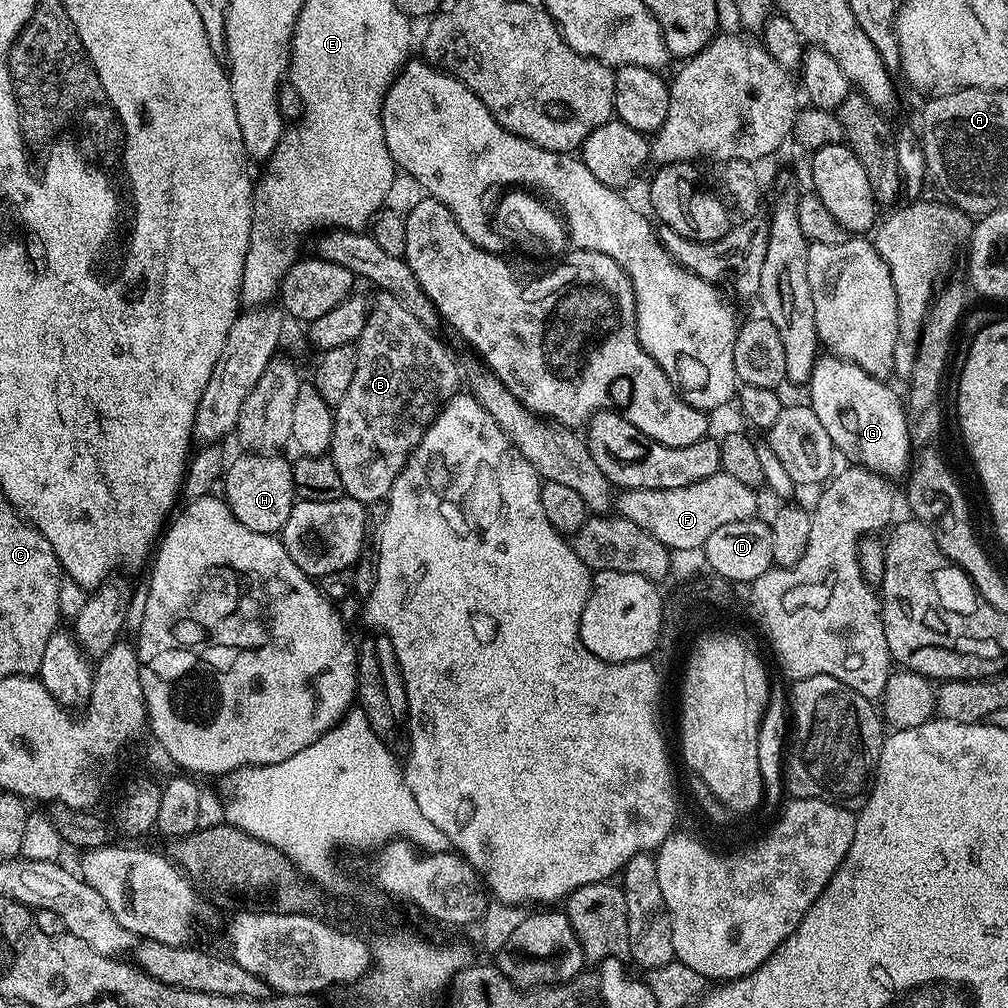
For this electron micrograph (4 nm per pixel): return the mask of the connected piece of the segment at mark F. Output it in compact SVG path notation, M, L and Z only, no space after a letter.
M721 470L702 482L674 490L630 488L621 491L615 497L614 506L619 515L642 526L642 530L658 538L658 542L662 542L665 548L690 550L704 547L706 538L710 538L718 526L753 519L757 515L756 495L753 489L738 482L738 478L730 478Z

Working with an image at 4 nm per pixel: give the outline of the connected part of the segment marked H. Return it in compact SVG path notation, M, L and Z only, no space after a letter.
M240 454L236 461L227 465L222 477L222 499L228 509L250 530L258 530L262 534L283 533L286 518L290 518L290 510L298 499L298 489L292 477L291 463L276 454L265 458L260 454Z

